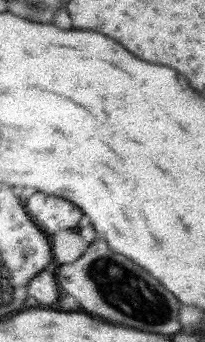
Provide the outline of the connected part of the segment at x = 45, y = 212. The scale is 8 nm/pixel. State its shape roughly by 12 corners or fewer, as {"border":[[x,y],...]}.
{"border":[[39,191],[23,200],[49,235],[75,230],[84,215],[76,204]]}

